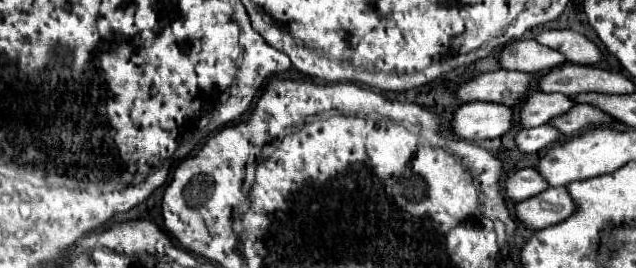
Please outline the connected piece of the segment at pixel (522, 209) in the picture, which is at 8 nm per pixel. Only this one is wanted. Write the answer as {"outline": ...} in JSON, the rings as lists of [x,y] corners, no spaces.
{"outline":[[[550,187],[526,201],[516,203],[516,219],[528,229],[540,231],[544,227],[562,223],[574,213],[574,201],[564,187]]]}

